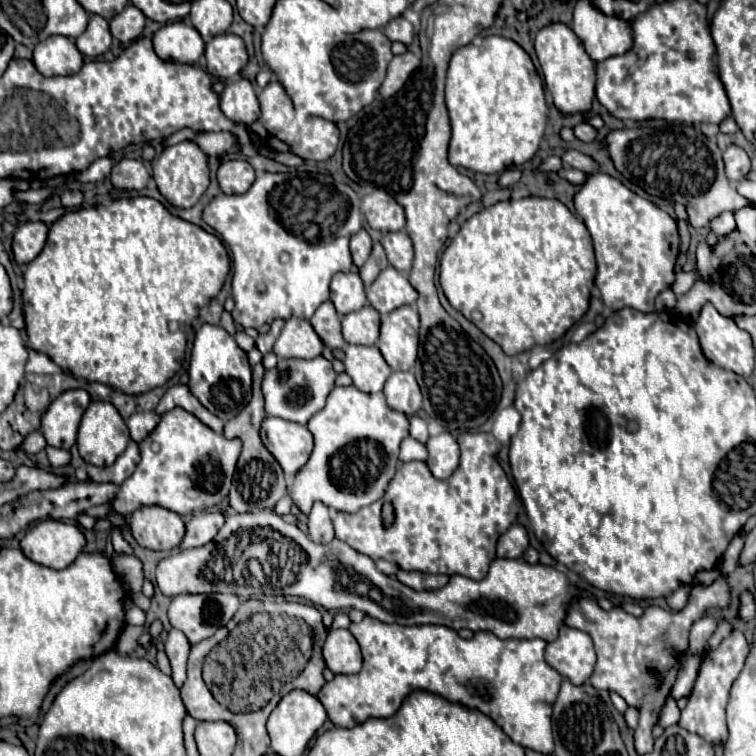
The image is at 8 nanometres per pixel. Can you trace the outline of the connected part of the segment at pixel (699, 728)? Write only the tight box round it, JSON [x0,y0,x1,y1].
[679,629,749,743]

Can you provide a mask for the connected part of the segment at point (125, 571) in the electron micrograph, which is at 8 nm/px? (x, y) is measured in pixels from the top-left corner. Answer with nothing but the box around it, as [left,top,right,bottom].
[111,553,143,593]

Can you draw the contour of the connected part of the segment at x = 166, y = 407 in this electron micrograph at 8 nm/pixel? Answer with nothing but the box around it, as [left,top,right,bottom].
[155,385,223,433]

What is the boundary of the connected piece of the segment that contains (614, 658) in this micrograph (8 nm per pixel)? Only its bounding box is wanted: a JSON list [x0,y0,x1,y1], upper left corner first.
[563,577,729,755]

